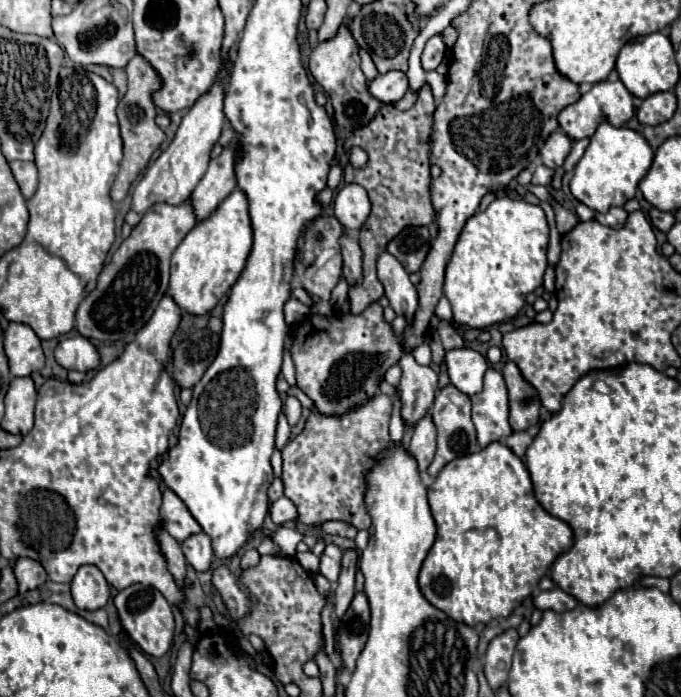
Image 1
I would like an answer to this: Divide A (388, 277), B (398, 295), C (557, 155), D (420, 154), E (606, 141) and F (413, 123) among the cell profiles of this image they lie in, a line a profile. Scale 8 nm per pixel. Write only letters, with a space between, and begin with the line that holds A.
A B
C
D F
E

